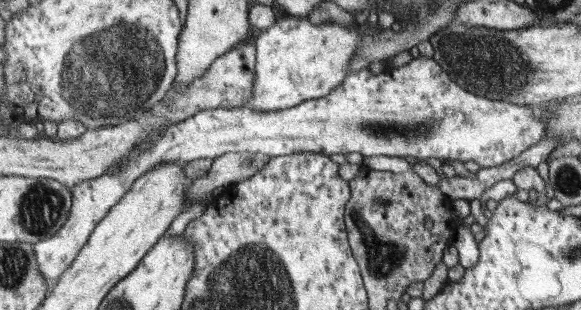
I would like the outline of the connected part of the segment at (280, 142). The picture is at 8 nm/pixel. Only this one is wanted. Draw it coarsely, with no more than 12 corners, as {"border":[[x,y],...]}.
{"border":[[419,55],[293,108],[214,108],[71,187],[35,243],[49,288],[159,164],[227,152],[406,156],[491,168],[544,106],[467,92]]}

